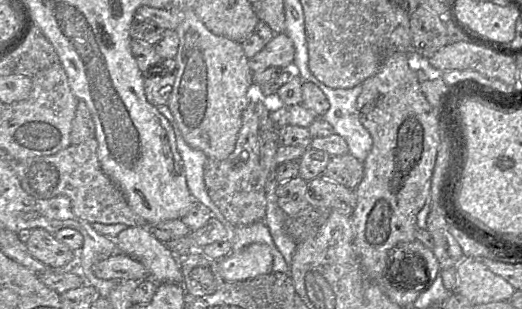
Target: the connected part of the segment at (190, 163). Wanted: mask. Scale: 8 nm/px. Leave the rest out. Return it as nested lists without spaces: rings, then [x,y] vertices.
[[[167,104],[156,107],[174,130],[177,149],[183,161],[187,186],[192,197],[206,205],[211,210],[213,217],[224,222],[218,208],[211,201],[204,182],[204,172],[209,158],[202,151],[196,150],[187,144]]]

